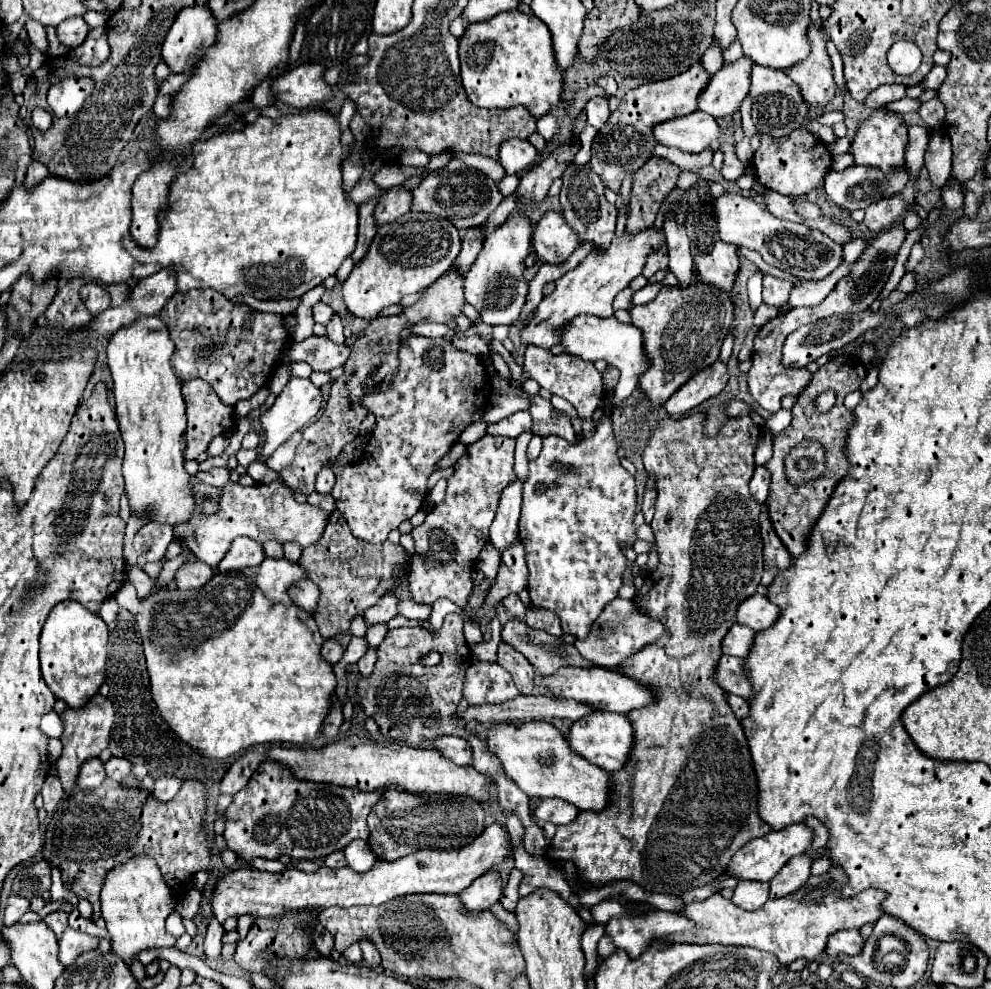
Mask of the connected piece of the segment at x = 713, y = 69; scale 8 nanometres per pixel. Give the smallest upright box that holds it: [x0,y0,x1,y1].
[700,45,722,75]

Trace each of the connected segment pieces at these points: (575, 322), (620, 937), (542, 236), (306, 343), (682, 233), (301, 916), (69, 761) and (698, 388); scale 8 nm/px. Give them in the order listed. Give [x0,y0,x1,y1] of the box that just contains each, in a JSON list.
[[560,315,648,407],[606,909,694,959],[532,211,580,265],[288,335,350,371],[664,213,694,287],[234,911,318,973],[56,695,114,793],[664,363,728,417]]

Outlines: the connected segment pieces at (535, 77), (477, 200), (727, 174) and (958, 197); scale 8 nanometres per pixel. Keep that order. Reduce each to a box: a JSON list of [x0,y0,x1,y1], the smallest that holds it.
[[460,11,564,119],[412,159,502,229],[720,139,744,181],[942,185,964,211]]

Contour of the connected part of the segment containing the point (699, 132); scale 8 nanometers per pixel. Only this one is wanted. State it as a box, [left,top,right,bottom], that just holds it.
[654,111,720,153]

